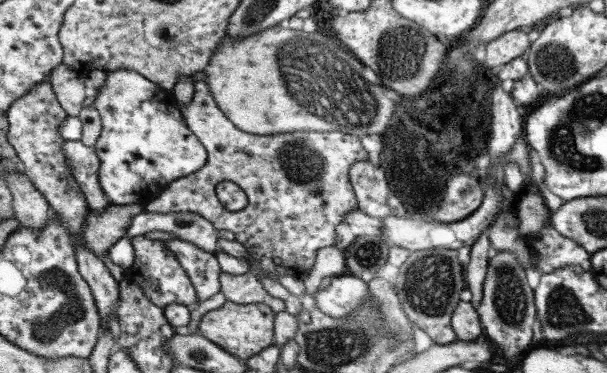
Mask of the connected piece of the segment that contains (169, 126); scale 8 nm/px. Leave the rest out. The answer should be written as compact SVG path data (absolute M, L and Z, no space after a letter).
M118 69L105 73L105 79L96 89L96 97L90 106L99 114L102 125L94 145L99 159L98 182L111 204L140 203L143 206L171 181L197 171L205 163L206 151L184 124L172 94L135 73L135 70Z

